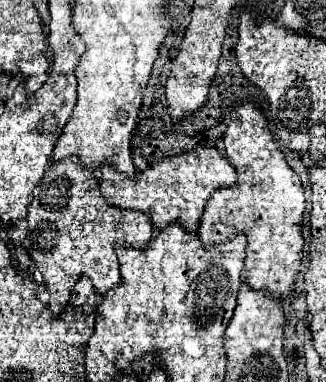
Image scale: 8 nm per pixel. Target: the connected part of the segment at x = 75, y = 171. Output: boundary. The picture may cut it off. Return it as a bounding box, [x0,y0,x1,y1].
[27,156,153,294]

